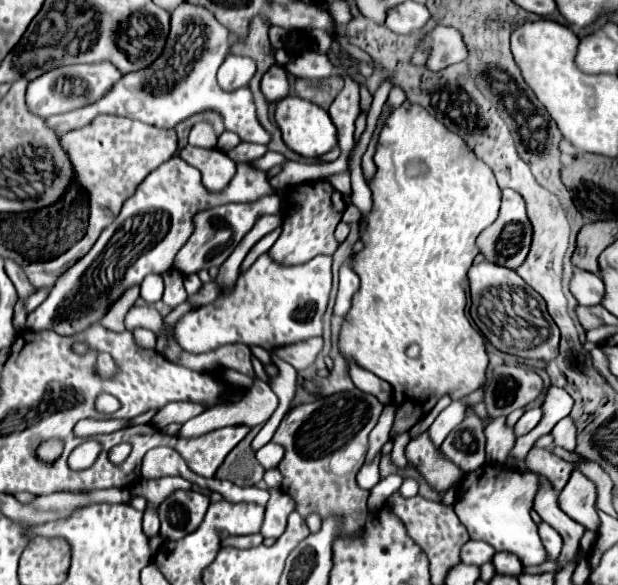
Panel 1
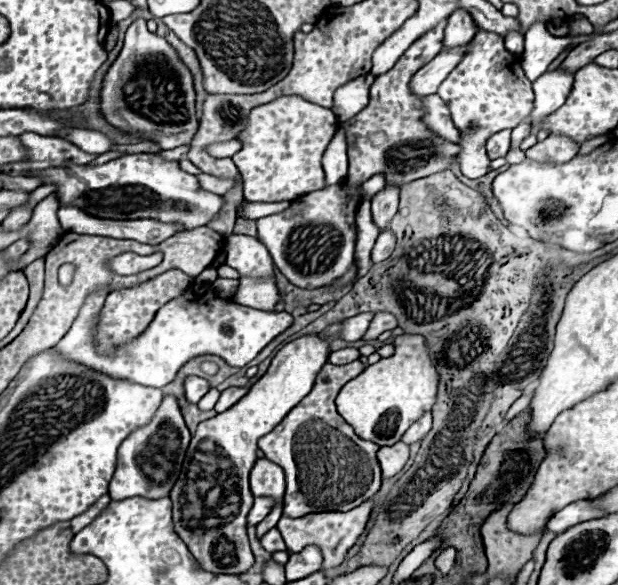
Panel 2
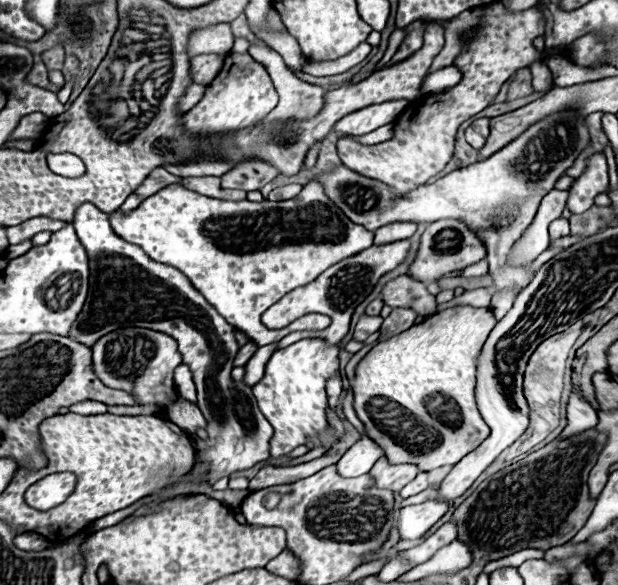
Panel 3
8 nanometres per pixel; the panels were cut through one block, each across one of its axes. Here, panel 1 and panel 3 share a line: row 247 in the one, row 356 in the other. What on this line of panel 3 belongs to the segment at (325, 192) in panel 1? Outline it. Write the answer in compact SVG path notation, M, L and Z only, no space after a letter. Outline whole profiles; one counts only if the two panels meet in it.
M308 338L300 340L296 344L290 344L288 348L276 350L270 362L266 364L266 374L264 378L252 386L254 396L258 400L258 406L262 414L270 420L274 426L274 436L270 438L270 458L280 458L292 452L296 446L306 444L306 438L310 434L316 434L326 428L326 408L328 408L328 398L326 398L326 380L338 370L338 346L330 346L322 338Z

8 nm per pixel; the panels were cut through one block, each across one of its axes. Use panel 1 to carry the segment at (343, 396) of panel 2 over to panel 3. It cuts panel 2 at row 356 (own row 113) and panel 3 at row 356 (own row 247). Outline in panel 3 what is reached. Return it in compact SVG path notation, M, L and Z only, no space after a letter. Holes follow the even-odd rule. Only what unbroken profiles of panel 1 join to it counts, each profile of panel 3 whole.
M446 308L390 340L378 342L360 360L354 378L354 410L364 426L368 414L376 424L376 430L386 434L366 432L382 446L390 464L416 464L422 472L448 464L454 466L484 442L490 428L476 408L476 358L494 326L496 318L490 308ZM374 396L384 396L382 400L386 404L380 408Z

